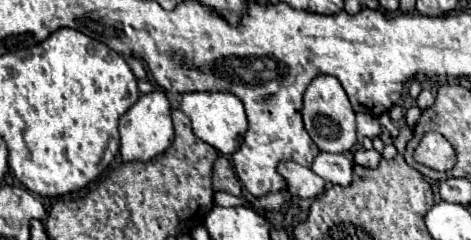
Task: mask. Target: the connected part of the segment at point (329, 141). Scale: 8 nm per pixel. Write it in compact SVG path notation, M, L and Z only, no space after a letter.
M328 74L316 76L304 92L304 126L322 152L350 152L356 144L356 120L342 84Z

